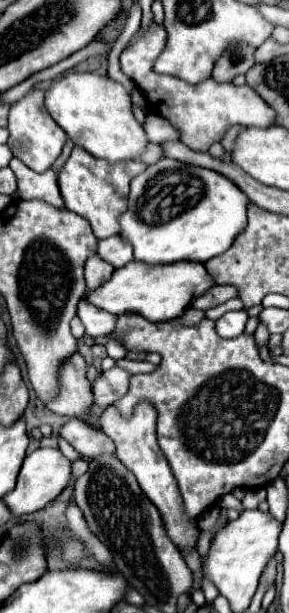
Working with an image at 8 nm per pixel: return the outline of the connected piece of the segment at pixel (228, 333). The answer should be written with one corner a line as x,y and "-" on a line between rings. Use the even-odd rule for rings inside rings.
239,310
239,312
227,312
223,318
219,318
215,322
215,330
219,336
223,338
237,338
239,334
243,334
245,324
247,324
247,312

